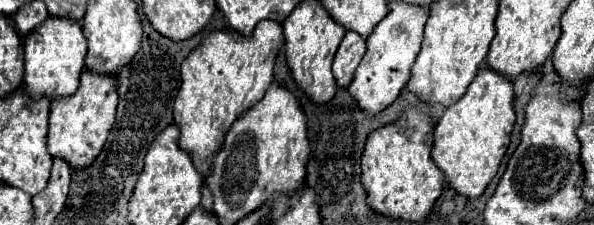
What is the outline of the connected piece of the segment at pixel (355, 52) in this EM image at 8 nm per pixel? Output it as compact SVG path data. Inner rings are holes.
M345 32L333 62L333 74L339 86L349 86L353 74L365 54L365 40L357 32Z

